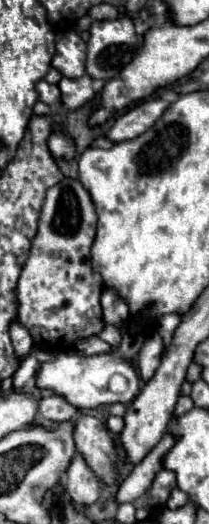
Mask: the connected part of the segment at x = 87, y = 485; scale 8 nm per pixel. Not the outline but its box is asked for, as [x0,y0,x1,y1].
[64,455,100,505]

